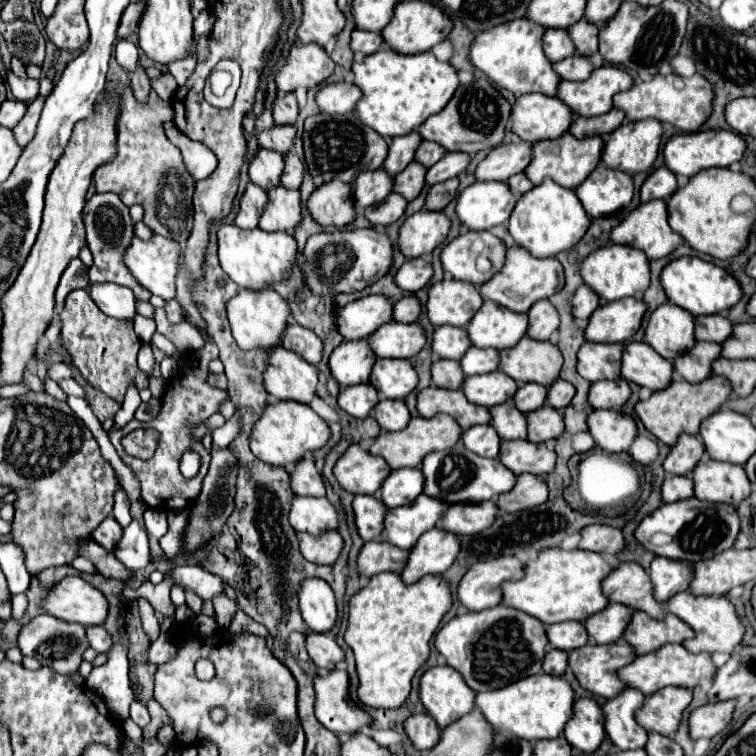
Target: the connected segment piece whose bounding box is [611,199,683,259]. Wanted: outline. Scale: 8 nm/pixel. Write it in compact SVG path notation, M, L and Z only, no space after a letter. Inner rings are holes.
M655 199L643 203L611 231L611 239L613 243L641 249L649 259L663 259L683 243L683 237L671 231L667 217L665 201Z

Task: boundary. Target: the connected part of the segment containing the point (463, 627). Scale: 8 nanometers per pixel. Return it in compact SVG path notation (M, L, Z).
M501 603L501 605L485 609L485 611L477 611L477 613L469 611L469 613L453 617L437 633L435 647L447 659L447 665L457 669L463 675L465 683L473 691L493 691L493 689L507 687L507 685L511 685L519 679L537 675L541 671L543 659L545 659L545 653L547 653L547 645L549 645L549 639L547 639L545 631L547 631L547 627L539 619Z

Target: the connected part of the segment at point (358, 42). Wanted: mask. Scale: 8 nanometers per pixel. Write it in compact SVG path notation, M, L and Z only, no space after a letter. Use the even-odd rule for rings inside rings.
M355 29L353 35L351 35L351 49L355 53L371 55L371 53L377 53L381 47L383 47L381 33L369 33L369 31Z

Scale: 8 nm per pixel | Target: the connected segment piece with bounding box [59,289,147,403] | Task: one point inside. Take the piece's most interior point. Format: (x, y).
(105, 350)

